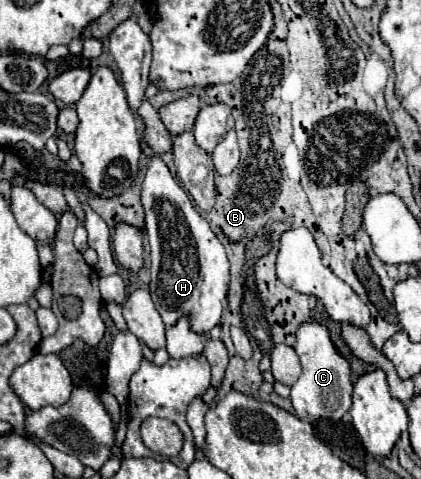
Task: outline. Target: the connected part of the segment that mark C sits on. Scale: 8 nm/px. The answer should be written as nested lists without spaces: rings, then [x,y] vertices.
[[[313,319],[303,321],[297,329],[297,341],[293,349],[297,351],[303,365],[303,373],[299,381],[291,387],[291,403],[293,403],[295,415],[299,419],[323,417],[323,419],[339,421],[351,409],[353,381],[351,381],[349,361],[333,345],[329,329],[323,323],[317,323]]]

